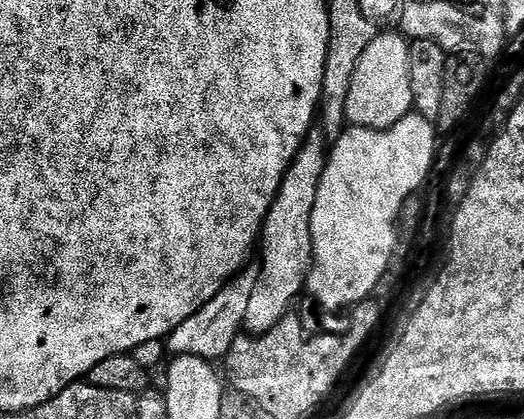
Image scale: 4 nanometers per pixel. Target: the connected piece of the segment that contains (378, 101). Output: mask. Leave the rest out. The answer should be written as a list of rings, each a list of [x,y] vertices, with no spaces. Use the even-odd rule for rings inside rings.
[[[377,32],[370,47],[362,51],[362,59],[358,59],[358,67],[354,67],[354,75],[350,79],[350,95],[346,95],[346,121],[349,126],[389,129],[413,112],[409,42],[399,32],[396,33]]]

